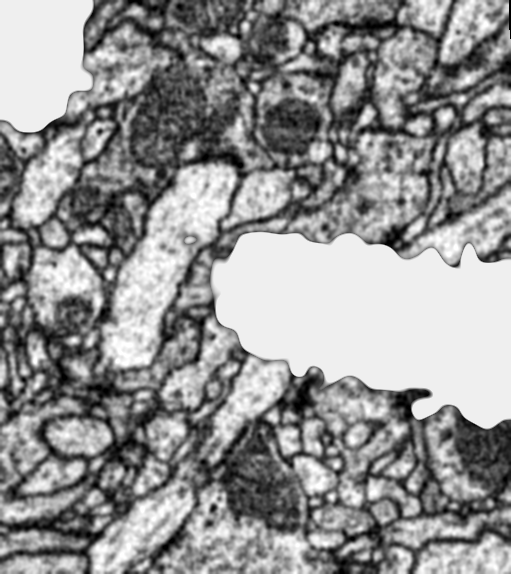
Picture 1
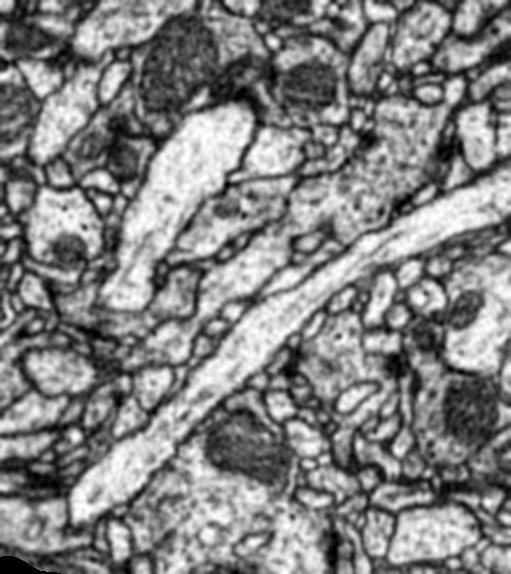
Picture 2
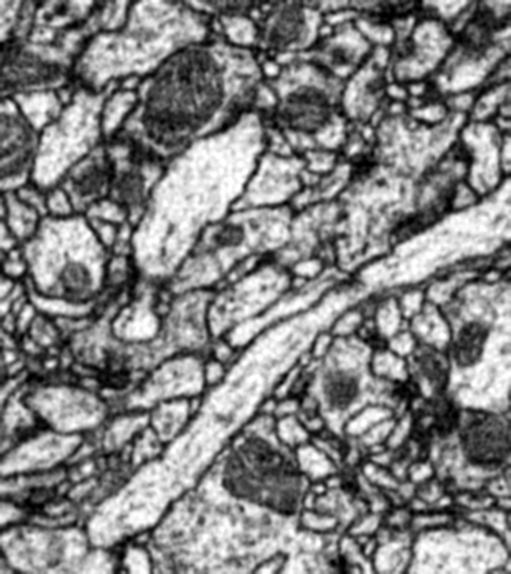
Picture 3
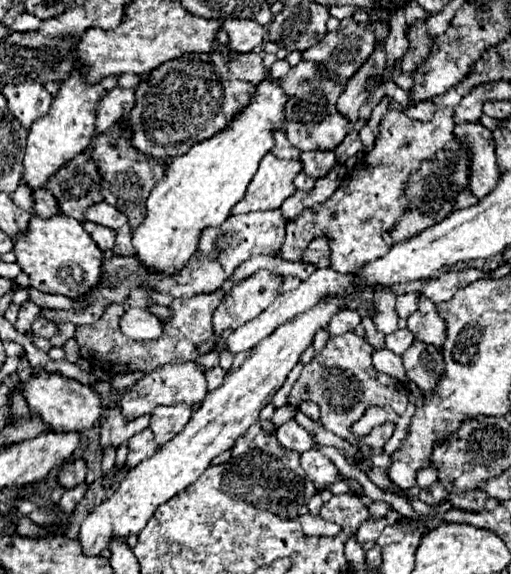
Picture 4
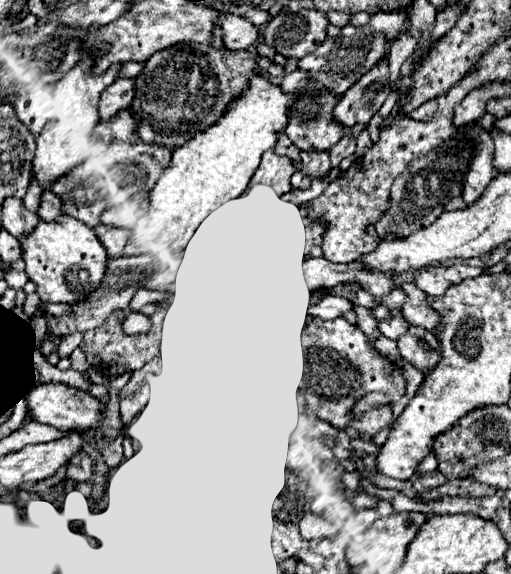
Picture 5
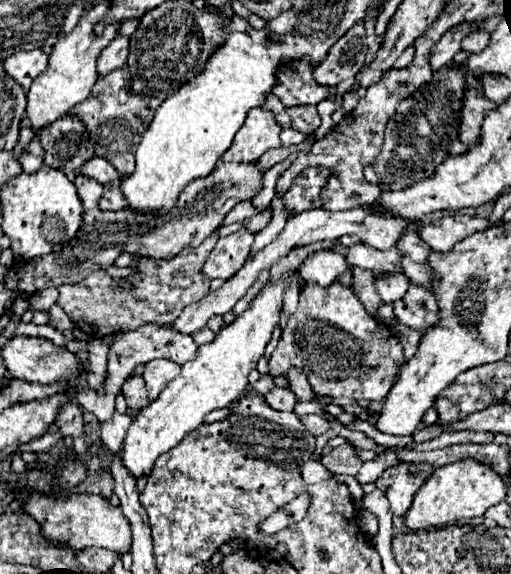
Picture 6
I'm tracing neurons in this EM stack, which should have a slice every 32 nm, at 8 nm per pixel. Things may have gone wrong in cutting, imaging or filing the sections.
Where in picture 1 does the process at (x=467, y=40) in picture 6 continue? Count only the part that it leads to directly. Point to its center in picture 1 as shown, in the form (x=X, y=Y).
(x=496, y=116)

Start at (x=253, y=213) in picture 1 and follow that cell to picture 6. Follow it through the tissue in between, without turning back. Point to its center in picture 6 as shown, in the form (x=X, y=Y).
(x=260, y=134)

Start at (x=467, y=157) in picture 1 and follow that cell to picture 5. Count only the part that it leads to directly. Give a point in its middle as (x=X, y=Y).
(x=481, y=174)

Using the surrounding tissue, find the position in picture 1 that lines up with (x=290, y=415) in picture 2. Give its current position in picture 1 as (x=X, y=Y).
(x=299, y=452)

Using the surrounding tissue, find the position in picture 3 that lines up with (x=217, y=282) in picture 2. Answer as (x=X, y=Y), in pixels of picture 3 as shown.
(x=225, y=306)

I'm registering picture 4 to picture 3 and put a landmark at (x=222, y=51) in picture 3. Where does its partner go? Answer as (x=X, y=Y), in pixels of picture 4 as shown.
(x=227, y=56)

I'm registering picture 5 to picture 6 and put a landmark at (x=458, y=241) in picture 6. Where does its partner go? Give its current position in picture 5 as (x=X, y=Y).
(x=451, y=285)

